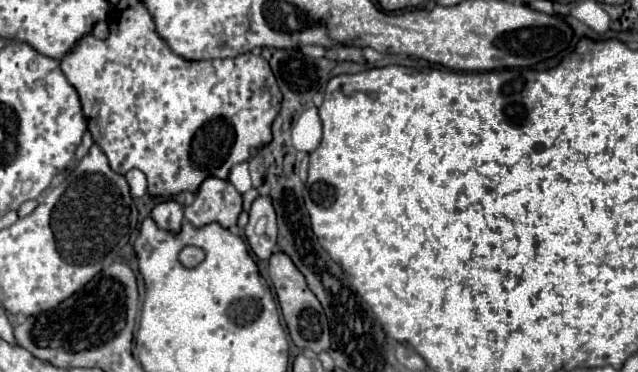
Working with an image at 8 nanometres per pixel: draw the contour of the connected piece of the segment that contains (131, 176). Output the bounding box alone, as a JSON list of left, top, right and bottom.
[124,169,146,197]

